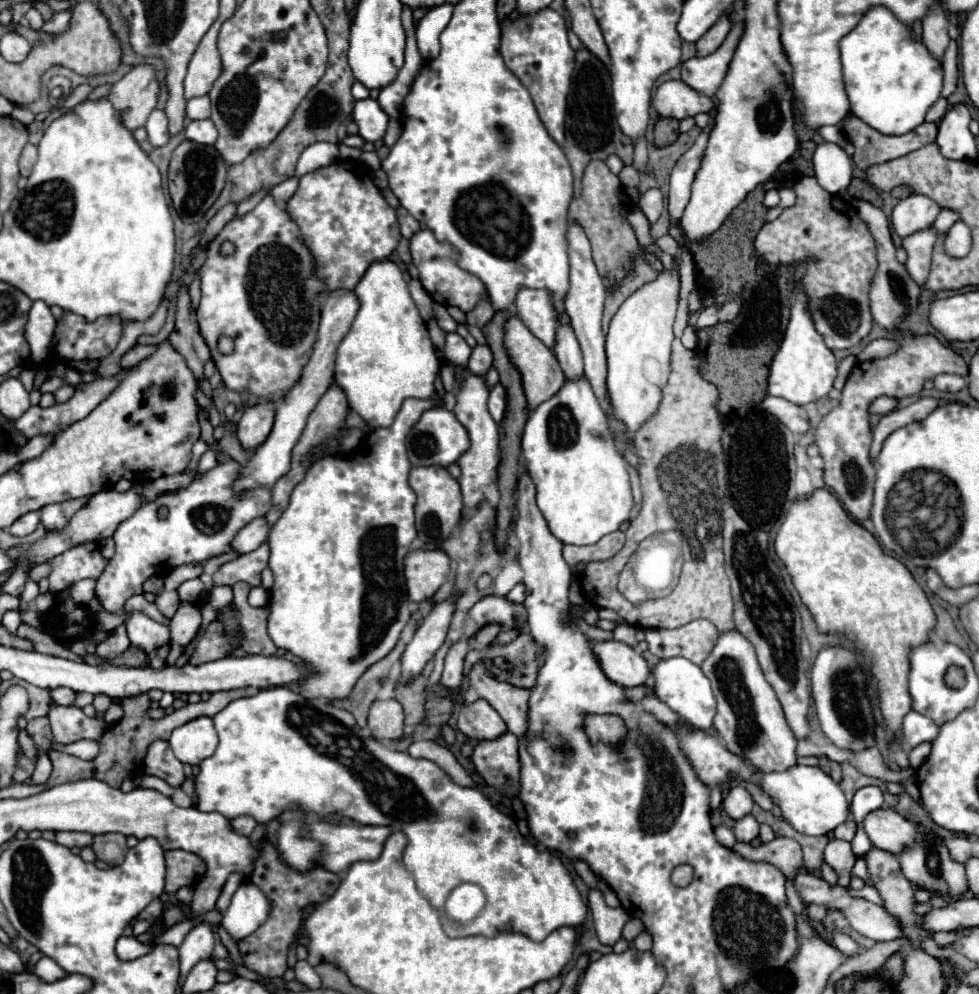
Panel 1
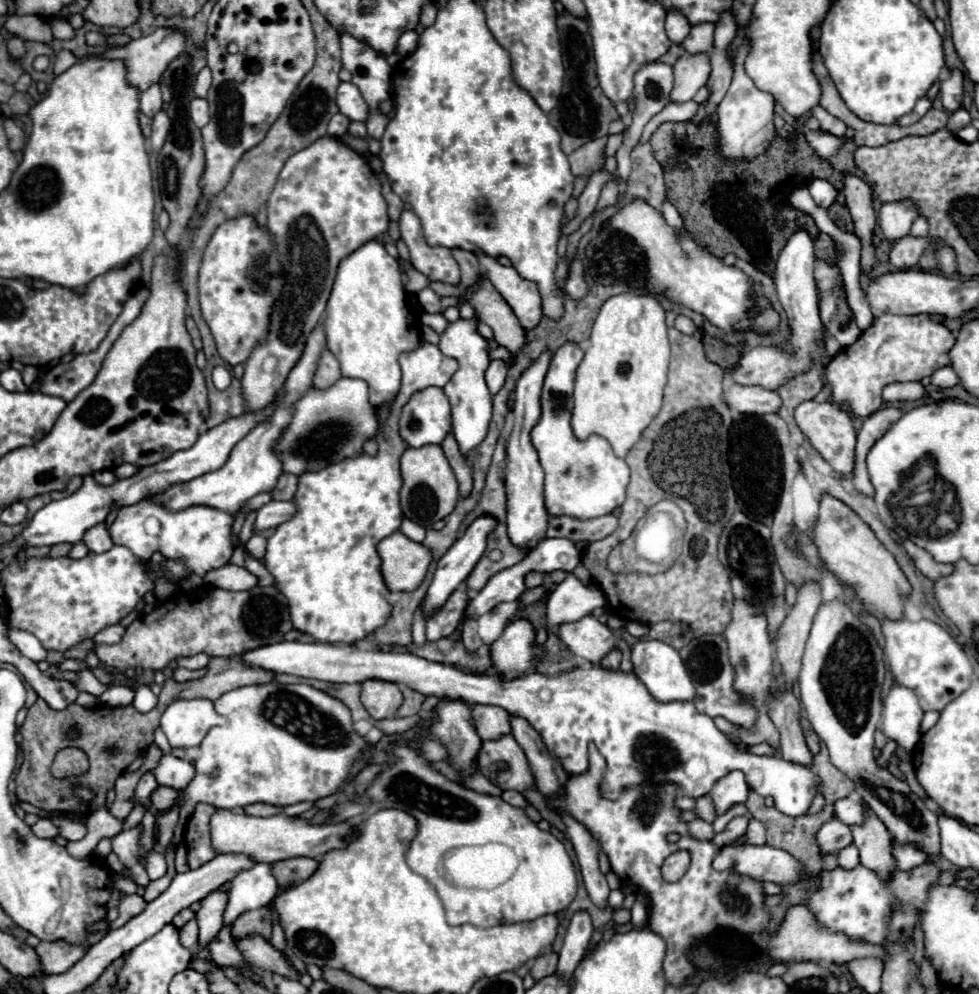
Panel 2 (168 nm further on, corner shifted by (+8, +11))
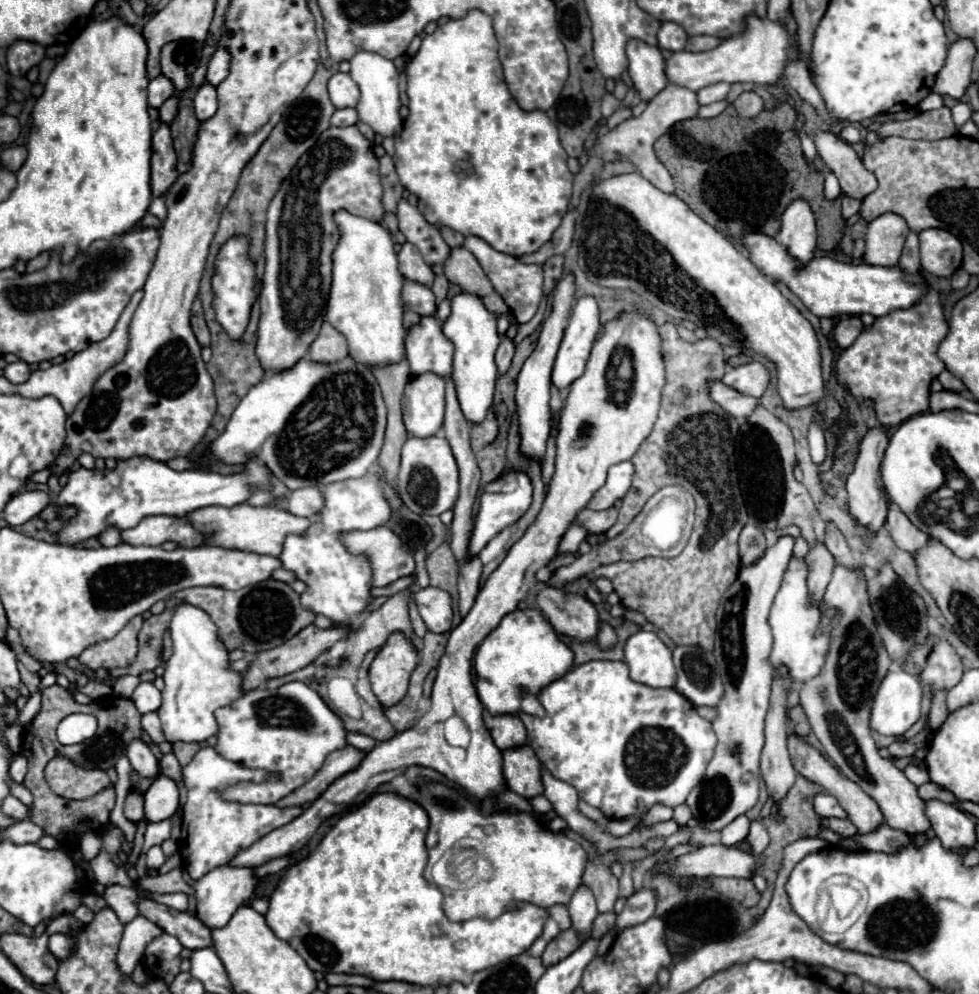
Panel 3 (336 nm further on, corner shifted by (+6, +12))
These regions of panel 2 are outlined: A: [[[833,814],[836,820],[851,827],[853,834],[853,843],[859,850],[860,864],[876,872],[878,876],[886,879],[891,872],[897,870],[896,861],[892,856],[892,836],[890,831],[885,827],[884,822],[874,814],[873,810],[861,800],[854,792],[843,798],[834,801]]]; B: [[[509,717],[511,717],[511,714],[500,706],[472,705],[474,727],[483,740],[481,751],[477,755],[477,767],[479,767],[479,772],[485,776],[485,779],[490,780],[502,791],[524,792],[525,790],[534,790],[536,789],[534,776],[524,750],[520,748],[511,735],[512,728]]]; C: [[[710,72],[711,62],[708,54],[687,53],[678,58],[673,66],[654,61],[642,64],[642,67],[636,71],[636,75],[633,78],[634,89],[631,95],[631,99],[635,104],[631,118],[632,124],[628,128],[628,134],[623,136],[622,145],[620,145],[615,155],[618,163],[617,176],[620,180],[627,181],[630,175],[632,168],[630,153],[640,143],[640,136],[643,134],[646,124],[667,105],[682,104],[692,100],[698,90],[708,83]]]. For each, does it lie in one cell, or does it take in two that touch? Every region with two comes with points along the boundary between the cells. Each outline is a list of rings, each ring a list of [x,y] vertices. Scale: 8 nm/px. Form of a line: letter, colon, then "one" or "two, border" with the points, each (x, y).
A: two, border (865, 805), (865, 813), (861, 822), (850, 826)
B: two, border (510, 734), (507, 733), (495, 739), (483, 741)
C: two, border (673, 66), (673, 83), (667, 96), (670, 103)

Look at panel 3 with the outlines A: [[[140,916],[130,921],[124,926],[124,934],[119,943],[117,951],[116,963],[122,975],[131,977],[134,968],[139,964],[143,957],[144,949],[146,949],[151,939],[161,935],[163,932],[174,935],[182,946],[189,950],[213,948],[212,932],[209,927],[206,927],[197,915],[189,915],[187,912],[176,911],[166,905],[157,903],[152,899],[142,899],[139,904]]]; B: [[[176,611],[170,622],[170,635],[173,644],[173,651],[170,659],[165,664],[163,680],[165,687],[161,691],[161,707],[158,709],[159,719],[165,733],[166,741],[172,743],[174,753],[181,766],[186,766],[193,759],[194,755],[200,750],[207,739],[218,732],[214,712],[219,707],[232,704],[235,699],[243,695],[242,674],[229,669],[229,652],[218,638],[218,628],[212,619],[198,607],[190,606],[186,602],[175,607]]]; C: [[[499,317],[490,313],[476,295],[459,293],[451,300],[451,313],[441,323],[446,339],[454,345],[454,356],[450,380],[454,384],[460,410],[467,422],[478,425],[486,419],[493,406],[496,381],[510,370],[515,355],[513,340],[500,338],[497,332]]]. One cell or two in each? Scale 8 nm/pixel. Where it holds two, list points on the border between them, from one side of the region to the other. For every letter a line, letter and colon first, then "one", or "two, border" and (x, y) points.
A: two, border (140, 916), (145, 916), (163, 931)
B: two, border (172, 743), (177, 741), (194, 741), (201, 745)
C: two, border (501, 338), (494, 353), (495, 367), (499, 375)

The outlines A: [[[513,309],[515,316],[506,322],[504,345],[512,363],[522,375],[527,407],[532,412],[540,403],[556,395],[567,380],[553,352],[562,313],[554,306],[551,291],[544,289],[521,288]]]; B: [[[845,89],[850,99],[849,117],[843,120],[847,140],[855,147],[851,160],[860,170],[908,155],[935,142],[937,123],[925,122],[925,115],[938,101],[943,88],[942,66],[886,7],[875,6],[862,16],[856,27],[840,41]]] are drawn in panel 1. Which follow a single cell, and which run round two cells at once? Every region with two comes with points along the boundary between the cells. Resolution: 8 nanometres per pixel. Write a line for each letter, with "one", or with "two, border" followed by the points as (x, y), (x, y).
A: two, border (515, 316), (541, 342), (552, 349)
B: two, border (850, 115), (853, 114), (861, 118), (880, 132), (889, 135), (902, 134), (924, 122)

